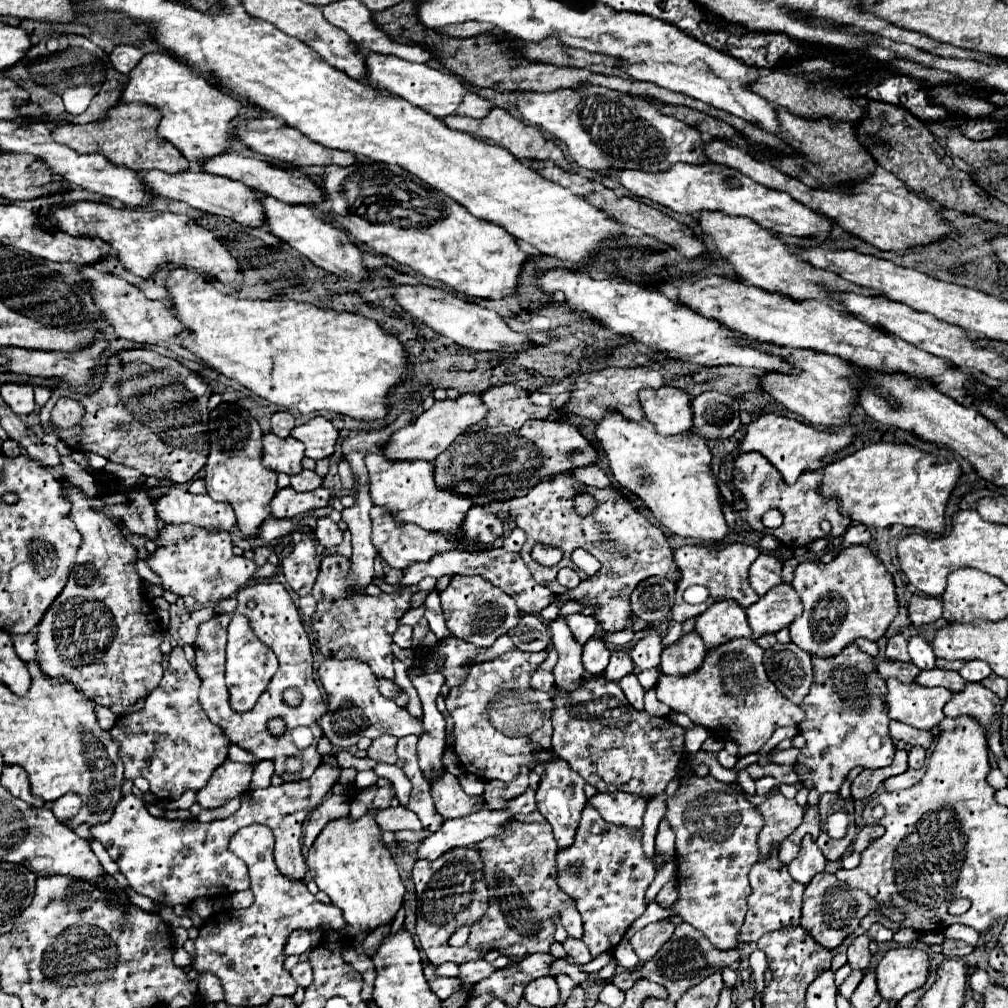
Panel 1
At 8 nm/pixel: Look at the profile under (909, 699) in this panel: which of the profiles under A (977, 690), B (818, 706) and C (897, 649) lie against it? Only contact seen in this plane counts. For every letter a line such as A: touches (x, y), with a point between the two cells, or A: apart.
A: touches (945, 704)
B: touches (885, 699)
C: apart

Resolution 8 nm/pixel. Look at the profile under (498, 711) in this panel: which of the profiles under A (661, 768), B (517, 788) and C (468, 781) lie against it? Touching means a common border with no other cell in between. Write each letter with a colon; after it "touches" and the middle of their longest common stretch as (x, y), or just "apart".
A: touches (550, 722)
B: touches (510, 779)
C: touches (475, 775)

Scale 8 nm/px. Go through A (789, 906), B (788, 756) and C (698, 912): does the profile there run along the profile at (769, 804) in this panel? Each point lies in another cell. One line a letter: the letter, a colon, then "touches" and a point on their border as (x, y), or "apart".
A: touches (769, 850)
B: apart
C: touches (760, 829)

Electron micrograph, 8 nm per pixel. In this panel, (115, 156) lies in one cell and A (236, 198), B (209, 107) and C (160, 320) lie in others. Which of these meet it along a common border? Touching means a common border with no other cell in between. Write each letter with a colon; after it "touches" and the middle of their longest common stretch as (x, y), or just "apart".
A: touches (167, 171)
B: touches (157, 126)
C: apart

